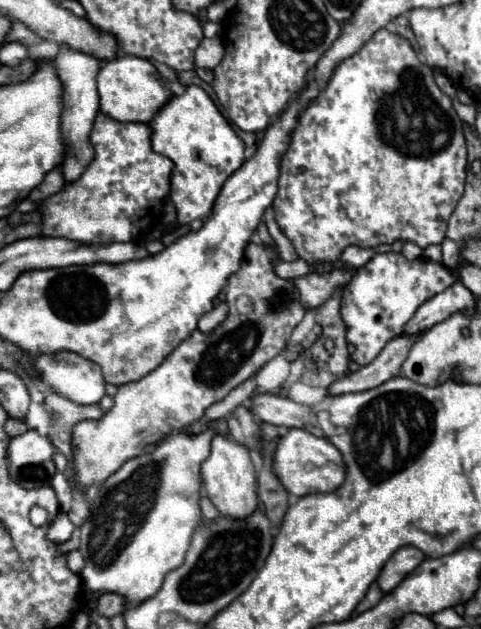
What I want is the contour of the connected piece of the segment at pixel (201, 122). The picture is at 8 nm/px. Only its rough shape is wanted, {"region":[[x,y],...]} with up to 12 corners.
{"region":[[187,86],[153,118],[175,164],[175,228],[209,216],[245,162],[209,94]]}

